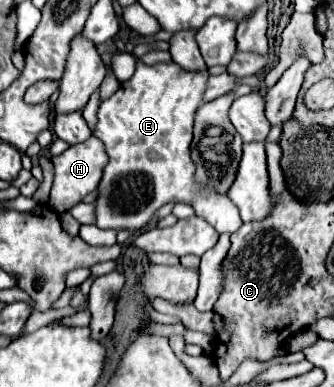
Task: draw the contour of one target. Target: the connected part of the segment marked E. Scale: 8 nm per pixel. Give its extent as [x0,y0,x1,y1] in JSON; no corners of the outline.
[94,60,242,234]

